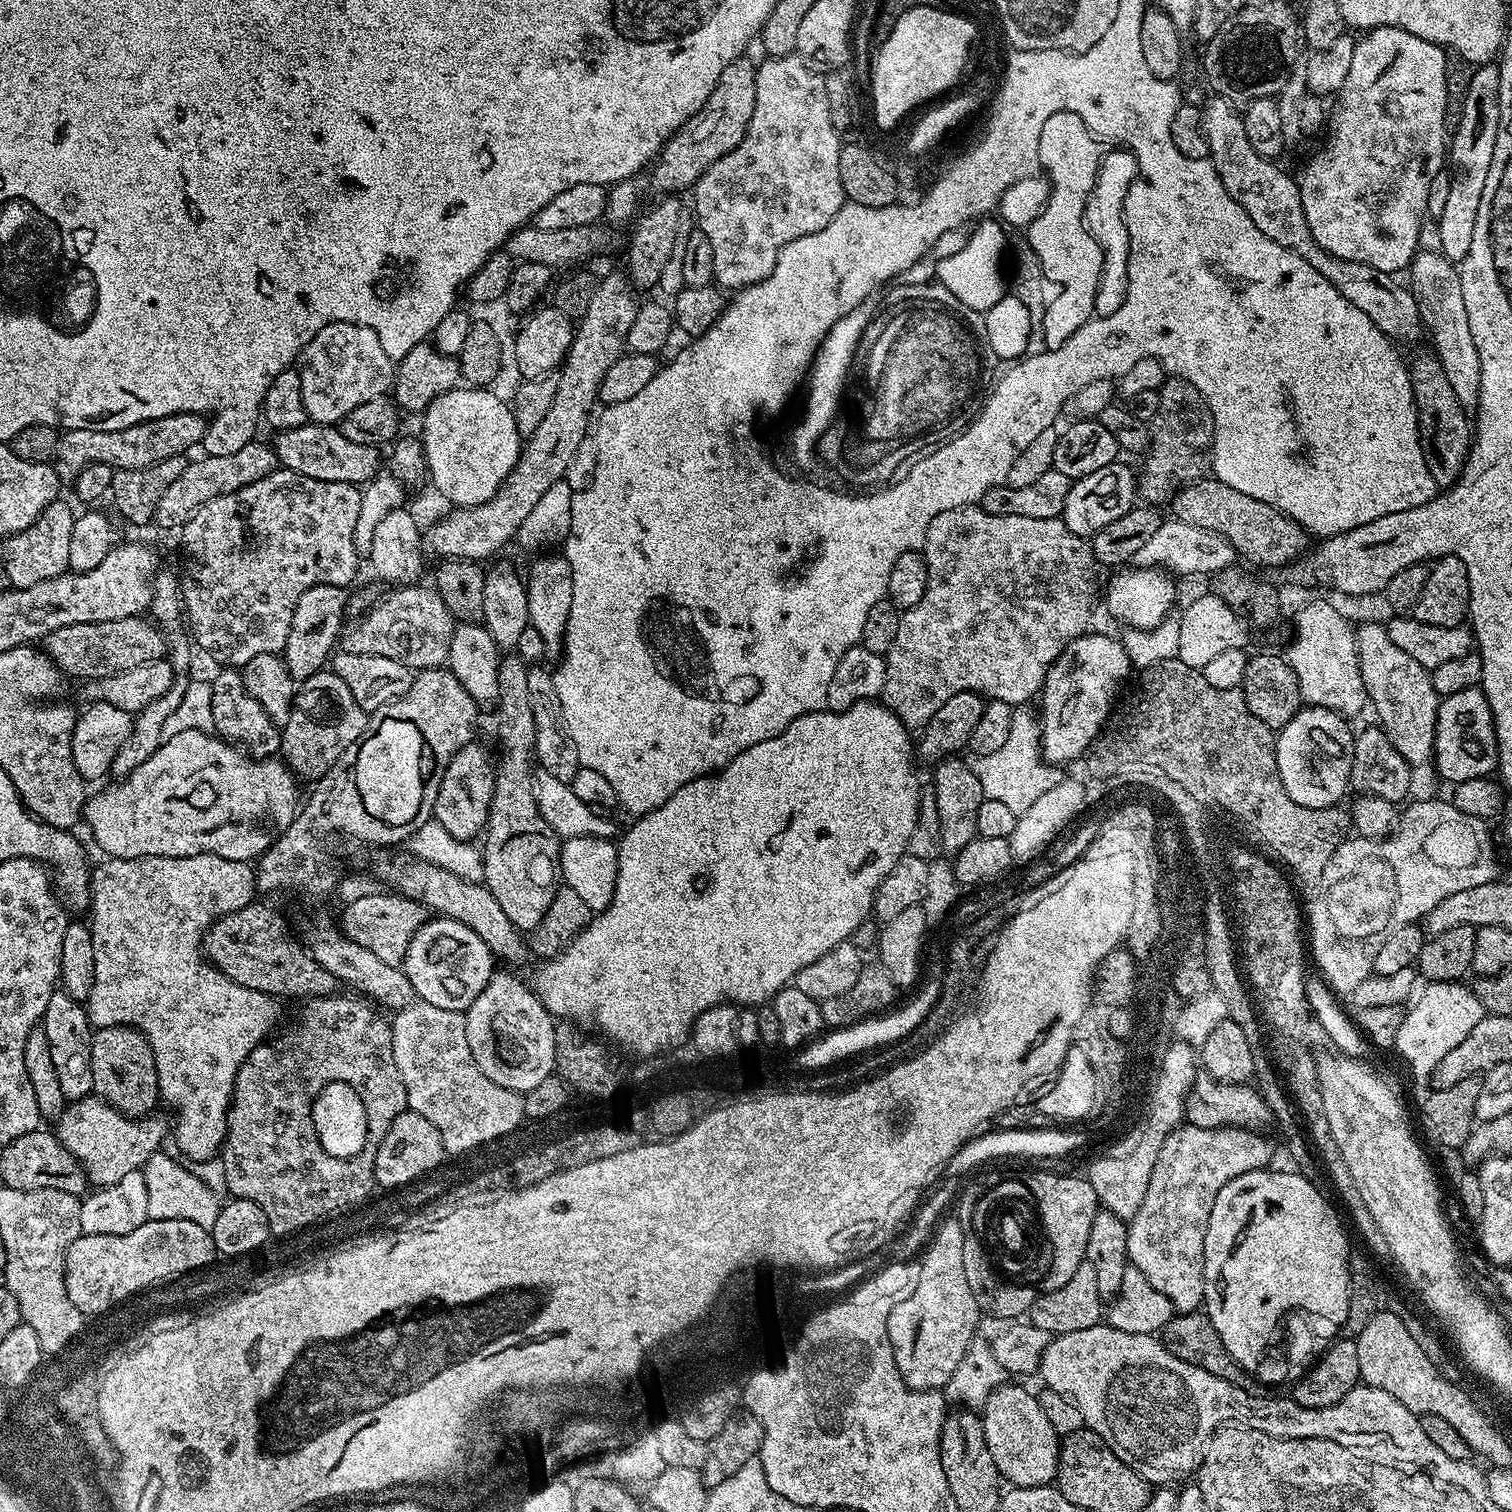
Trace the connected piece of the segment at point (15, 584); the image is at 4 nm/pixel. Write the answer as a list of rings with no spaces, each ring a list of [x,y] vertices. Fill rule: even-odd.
[[[58,498],[18,534],[7,537],[4,544],[4,564],[2,570],[8,575],[8,584],[13,588],[38,586],[50,578],[58,578],[69,571],[69,543],[76,516],[64,498]]]

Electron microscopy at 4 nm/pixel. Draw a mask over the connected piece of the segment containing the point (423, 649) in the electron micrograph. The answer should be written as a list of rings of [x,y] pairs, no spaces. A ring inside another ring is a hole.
[[[400,586],[392,590],[385,600],[378,601],[352,629],[349,627],[342,636],[343,651],[394,658],[394,662],[402,662],[402,666],[413,670],[447,665],[450,644],[458,632],[458,622],[450,610],[446,610],[446,602],[442,602],[442,594],[438,594],[435,587],[412,587],[416,586]]]

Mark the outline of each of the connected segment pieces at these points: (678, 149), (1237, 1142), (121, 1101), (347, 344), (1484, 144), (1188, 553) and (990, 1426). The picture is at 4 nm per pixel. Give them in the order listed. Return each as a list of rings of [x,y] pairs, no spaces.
[[[741,58],[730,62],[730,66],[726,66],[726,70],[722,70],[722,74],[718,78],[718,82],[714,86],[714,90],[710,94],[710,98],[706,98],[706,102],[702,106],[702,110],[698,110],[676,131],[675,134],[665,142],[661,148],[659,156],[654,161],[652,172],[652,184],[660,191],[660,194],[680,194],[683,188],[691,189],[699,180],[706,169],[716,162],[718,158],[722,158],[726,154],[730,154],[730,150],[734,150],[738,146],[738,142],[742,142],[742,138],[748,129],[750,118],[754,114],[754,102],[756,101],[756,70],[757,65],[751,64],[748,58]]]
[[[1188,1122],[1165,1138],[1164,1145],[1158,1151],[1157,1161],[1154,1162],[1145,1197],[1127,1225],[1126,1250],[1129,1265],[1142,1270],[1146,1282],[1150,1282],[1150,1286],[1154,1286],[1158,1294],[1164,1294],[1177,1313],[1194,1312],[1203,1305],[1206,1222],[1210,1218],[1210,1210],[1214,1206],[1218,1190],[1222,1190],[1226,1182],[1242,1174],[1267,1169],[1271,1160],[1271,1146],[1252,1130],[1231,1126],[1200,1128],[1196,1123]]]
[[[123,1026],[96,1028],[92,1037],[90,1062],[94,1074],[92,1091],[95,1095],[123,1116],[139,1118],[153,1115],[155,1108],[152,1107],[158,1104],[160,1087],[148,1037],[134,1028]]]
[[[341,320],[314,334],[314,338],[298,357],[298,371],[302,378],[302,402],[306,406],[308,419],[313,424],[339,425],[340,419],[350,414],[354,406],[362,406],[362,402],[370,402],[370,398],[385,395],[394,384],[394,362],[386,354],[386,350],[382,350],[378,334],[361,324]]]
[[[1495,63],[1479,65],[1470,78],[1464,105],[1460,108],[1460,120],[1450,136],[1450,195],[1446,207],[1438,217],[1439,251],[1453,262],[1459,262],[1470,254],[1470,242],[1474,238],[1474,222],[1478,222],[1478,205],[1482,202],[1482,189],[1486,186],[1486,174],[1490,174],[1490,162],[1494,158],[1494,142],[1500,121],[1500,69]]]
[[[1168,518],[1158,526],[1158,534],[1150,537],[1142,545],[1142,550],[1138,550],[1134,564],[1137,568],[1167,570],[1180,577],[1200,576],[1203,572],[1215,574],[1221,572],[1223,568],[1233,567],[1237,560],[1234,546],[1230,546],[1230,542],[1222,538],[1222,534],[1214,534],[1214,530],[1202,530],[1202,526],[1194,526],[1175,518]]]
[[[1004,1382],[989,1391],[982,1408],[986,1446],[1001,1477],[1017,1488],[1051,1485],[1056,1479],[1062,1440],[1046,1419],[1039,1399],[1016,1384]]]

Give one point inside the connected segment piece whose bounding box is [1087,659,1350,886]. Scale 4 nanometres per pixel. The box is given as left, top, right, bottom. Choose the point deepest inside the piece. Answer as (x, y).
(1206, 738)

